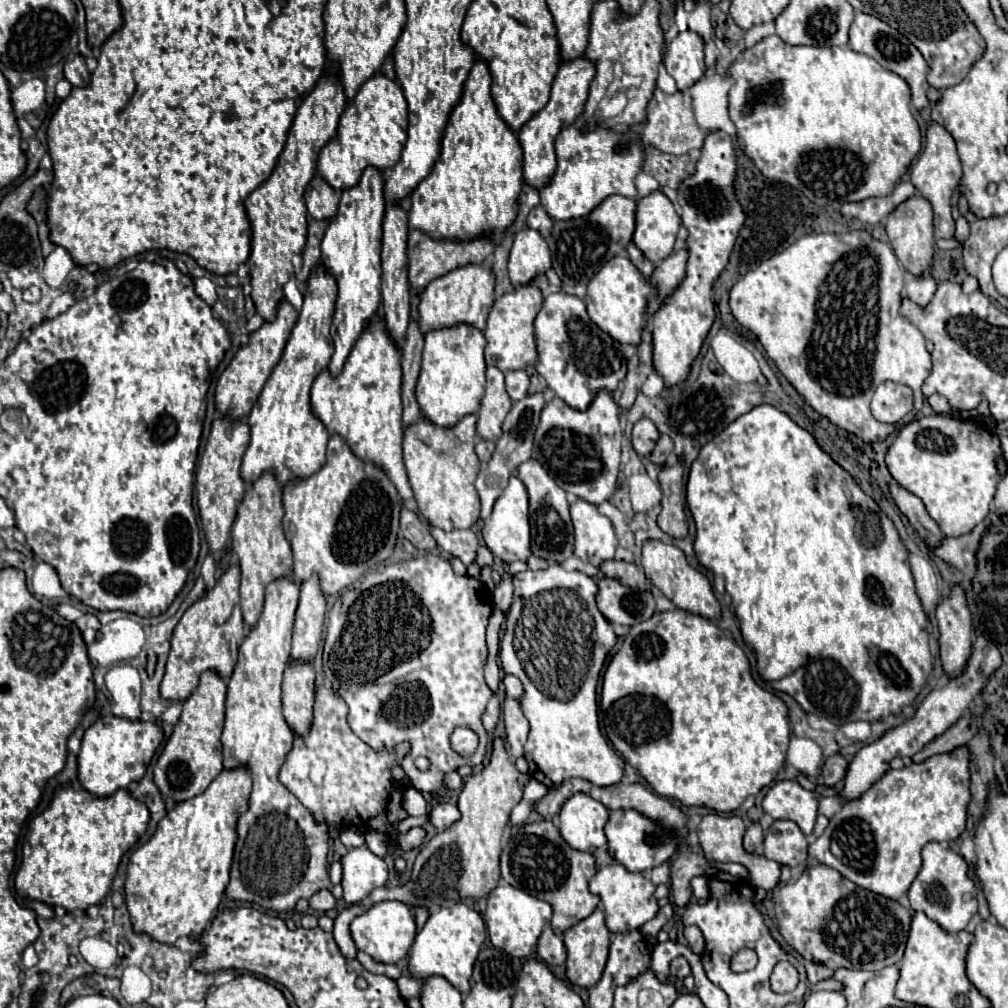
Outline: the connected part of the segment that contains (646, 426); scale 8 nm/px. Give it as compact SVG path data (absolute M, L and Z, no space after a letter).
M640 420L636 422L634 430L632 430L632 444L634 444L634 450L638 452L638 456L648 456L656 442L660 438L660 432L656 430L656 426L650 422L650 420Z

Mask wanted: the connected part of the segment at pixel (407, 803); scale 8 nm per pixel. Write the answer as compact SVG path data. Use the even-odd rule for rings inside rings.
M408 786L406 788L406 792L404 792L404 796L402 796L402 806L406 808L406 812L410 814L410 816L421 816L427 814L427 802L422 798L422 794L416 790L416 788L412 788L412 786Z

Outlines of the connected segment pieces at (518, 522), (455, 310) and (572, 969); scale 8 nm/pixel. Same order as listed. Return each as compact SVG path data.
M516 476L510 478L510 484L506 486L504 494L496 500L492 516L484 522L482 536L484 536L484 542L486 542L488 550L494 556L502 558L506 564L510 564L514 560L526 562L532 556L532 550L530 550L530 522L528 522L528 494L526 494L524 484Z
M484 262L466 264L462 268L450 270L448 274L432 280L424 288L420 304L418 304L418 326L422 334L426 334L428 330L436 330L436 328L456 326L460 322L466 322L470 326L478 326L480 330L484 330L490 308L494 304L494 284L496 284L496 276L492 268L488 268Z
M596 908L588 918L572 926L570 930L564 932L564 946L568 952L566 958L566 978L580 988L592 988L598 978L602 976L606 958L608 958L608 944L610 944L610 932L604 924L604 912L602 908Z

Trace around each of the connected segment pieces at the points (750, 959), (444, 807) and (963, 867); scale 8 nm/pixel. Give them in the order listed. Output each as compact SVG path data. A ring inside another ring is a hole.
M750 948L738 950L738 952L732 956L732 960L730 960L730 968L732 968L734 972L748 972L748 970L752 970L754 966L756 966L756 954L754 954L754 950L750 950Z
M434 802L428 816L430 816L430 824L436 830L444 830L446 826L454 824L460 818L460 812L458 812L456 804L450 804L450 802Z
M928 842L922 848L922 868L908 890L908 900L912 910L924 912L930 920L938 922L950 934L964 930L978 910L976 886L968 876L966 860L950 848L944 848L940 842Z

